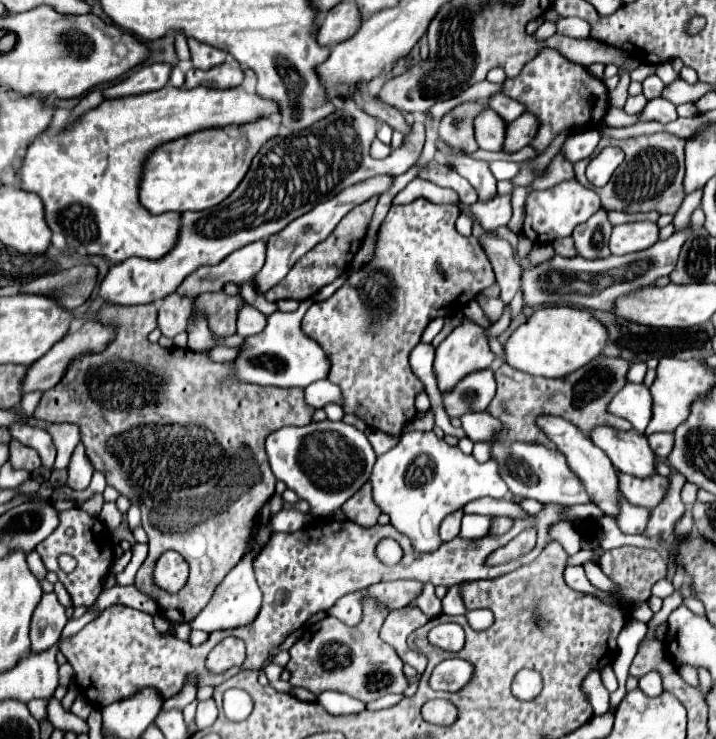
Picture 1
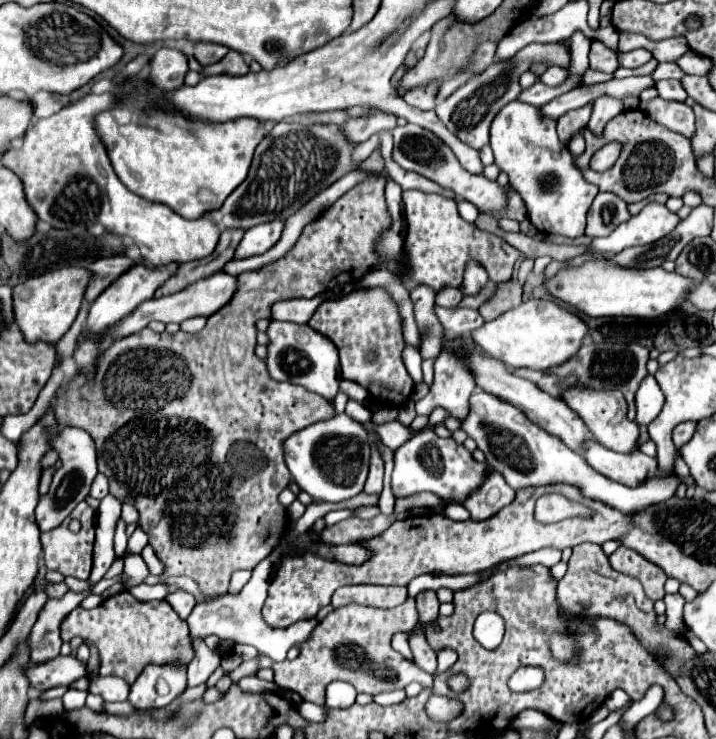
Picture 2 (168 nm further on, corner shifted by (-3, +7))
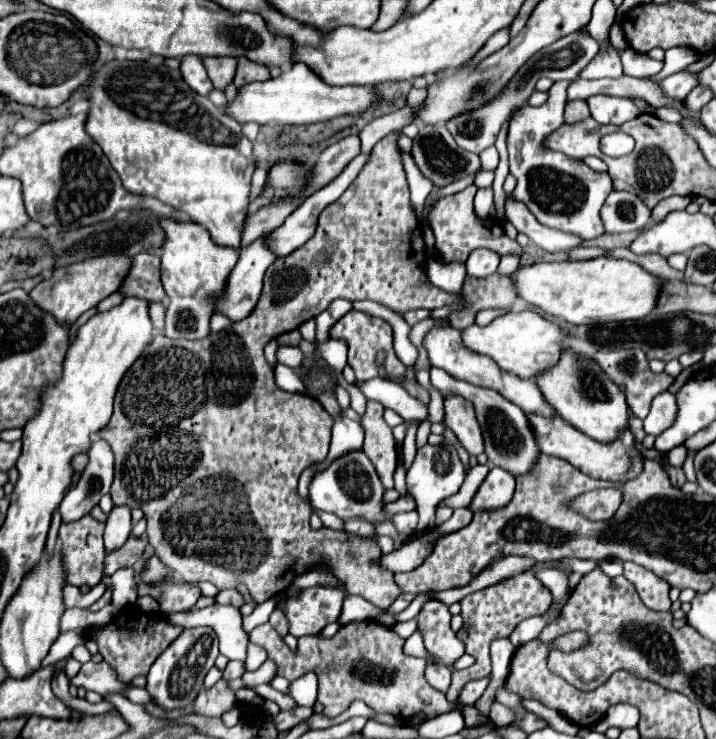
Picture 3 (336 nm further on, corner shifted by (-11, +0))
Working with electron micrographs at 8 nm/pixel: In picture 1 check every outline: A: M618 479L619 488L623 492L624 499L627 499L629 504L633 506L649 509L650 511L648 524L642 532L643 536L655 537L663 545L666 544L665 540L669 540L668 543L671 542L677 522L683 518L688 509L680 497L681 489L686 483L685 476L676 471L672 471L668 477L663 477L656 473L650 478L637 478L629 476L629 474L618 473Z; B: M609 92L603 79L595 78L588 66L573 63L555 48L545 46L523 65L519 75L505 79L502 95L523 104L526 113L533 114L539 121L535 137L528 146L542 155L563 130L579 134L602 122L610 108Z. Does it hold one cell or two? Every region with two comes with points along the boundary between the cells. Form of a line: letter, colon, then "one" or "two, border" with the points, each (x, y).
A: two, border (668, 476), (669, 487), (664, 497), (650, 511)
B: one

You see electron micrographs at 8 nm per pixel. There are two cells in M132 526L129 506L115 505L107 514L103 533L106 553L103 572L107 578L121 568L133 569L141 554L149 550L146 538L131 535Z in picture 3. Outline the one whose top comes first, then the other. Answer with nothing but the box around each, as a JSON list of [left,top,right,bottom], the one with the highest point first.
[[103,505,132,554],[104,535,149,578]]

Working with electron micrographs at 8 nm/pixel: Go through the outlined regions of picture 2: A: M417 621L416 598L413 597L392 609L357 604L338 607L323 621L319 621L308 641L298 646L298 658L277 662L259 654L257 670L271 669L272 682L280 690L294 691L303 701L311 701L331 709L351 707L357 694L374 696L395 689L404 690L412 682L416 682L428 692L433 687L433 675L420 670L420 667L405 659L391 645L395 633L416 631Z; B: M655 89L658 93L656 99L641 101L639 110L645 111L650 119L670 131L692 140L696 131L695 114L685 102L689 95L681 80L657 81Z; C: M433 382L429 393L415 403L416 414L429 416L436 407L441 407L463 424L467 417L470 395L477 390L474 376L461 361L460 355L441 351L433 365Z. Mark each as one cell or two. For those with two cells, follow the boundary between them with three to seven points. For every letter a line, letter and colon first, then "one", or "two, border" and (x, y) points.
A: two, border (357, 693), (349, 682), (336, 679), (325, 689), (325, 705)
B: two, border (658, 96), (666, 100), (684, 102)
C: one

